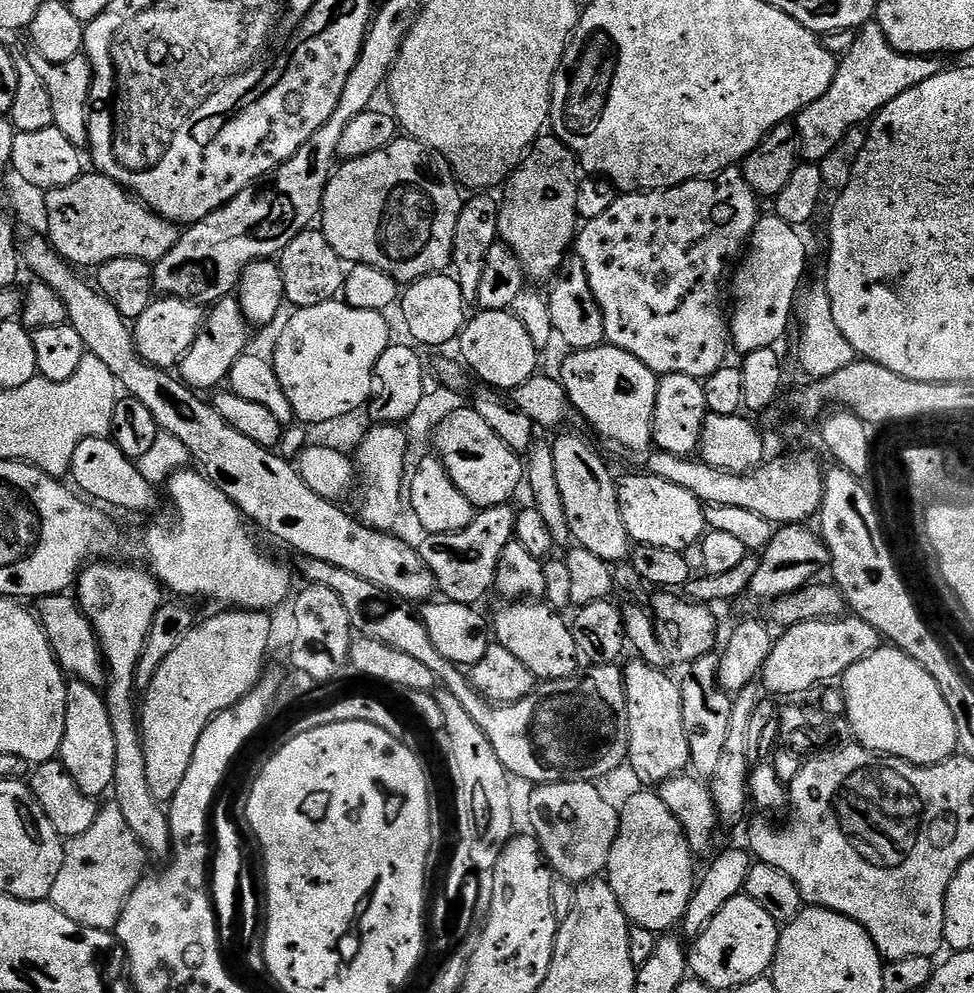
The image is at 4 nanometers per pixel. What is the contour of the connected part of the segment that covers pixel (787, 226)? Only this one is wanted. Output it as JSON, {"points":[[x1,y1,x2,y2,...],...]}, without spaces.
{"points":[[775,214,761,215,756,229,752,231,750,247,735,269,736,277,734,272,730,280,730,344,740,354,779,345,788,323,791,320,793,323,792,307,796,304,796,291,808,268,808,248,796,232,799,232,797,225]]}

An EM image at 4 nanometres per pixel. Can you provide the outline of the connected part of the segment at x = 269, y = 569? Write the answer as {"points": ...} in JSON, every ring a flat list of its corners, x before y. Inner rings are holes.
{"points":[[199,470,176,472,168,481,166,491,176,507,176,517,169,524,150,525,144,536,144,548,148,551,147,563,152,575,167,591,169,588,176,595,173,597,205,596,232,610,266,613,271,613,272,608,278,607,287,598,288,591,292,588,291,570,286,565,279,564,274,557,267,556,256,545,255,538,248,533,249,525,245,517,241,516,234,502,226,498,222,490,218,490,213,480]]}

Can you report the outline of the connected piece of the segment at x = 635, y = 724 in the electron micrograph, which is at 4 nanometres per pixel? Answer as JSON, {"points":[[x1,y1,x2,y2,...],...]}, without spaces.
{"points":[[632,658,628,665,623,665,622,671,628,723,627,767,632,767,633,774,644,783,641,784,644,786,659,786,672,776,687,773,692,763,692,755,690,744,686,742,686,726,682,722,682,694,679,683,675,679,672,681,664,668,655,668,639,658]]}

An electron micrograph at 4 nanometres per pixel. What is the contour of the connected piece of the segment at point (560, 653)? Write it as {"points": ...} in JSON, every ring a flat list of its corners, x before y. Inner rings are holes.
{"points":[[508,602,503,606,505,608,498,609,496,617,490,620,490,632,495,643,502,645,506,650,510,650,510,654,514,654,514,658,518,658,518,662,522,662,522,666,526,666,526,670,530,670,537,681,561,680,567,676,577,675,576,643,570,631,569,621,563,620,560,617,563,615,559,611,549,608,544,602]]}

